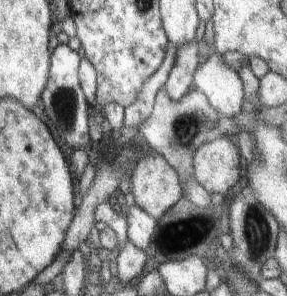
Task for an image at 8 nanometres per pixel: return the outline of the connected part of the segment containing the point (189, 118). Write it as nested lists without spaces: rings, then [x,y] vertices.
[[[161,87],[157,91],[151,115],[143,121],[143,125],[139,125],[138,132],[143,135],[145,143],[152,151],[161,155],[171,165],[171,169],[176,170],[183,186],[187,179],[194,177],[193,155],[201,145],[210,142],[216,136],[215,125],[219,119],[219,111],[211,107],[211,103],[201,91],[192,88],[179,101],[173,101],[165,93],[165,87]]]

